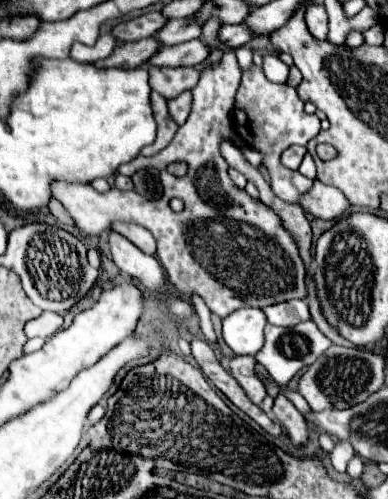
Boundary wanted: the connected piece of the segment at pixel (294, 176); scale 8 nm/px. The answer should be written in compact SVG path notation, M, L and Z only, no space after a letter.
M251 66L249 70L243 70L241 86L237 90L235 108L233 108L233 128L239 134L239 138L257 150L263 156L263 166L269 172L271 188L273 192L285 200L295 204L297 198L311 188L311 180L301 176L299 172L293 172L281 164L282 152L295 144L303 146L319 134L319 118L315 114L307 114L303 110L303 102L295 88L287 84L273 84L263 76L263 70L259 66Z

